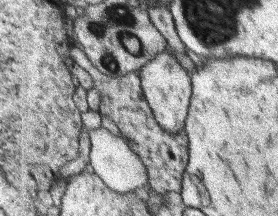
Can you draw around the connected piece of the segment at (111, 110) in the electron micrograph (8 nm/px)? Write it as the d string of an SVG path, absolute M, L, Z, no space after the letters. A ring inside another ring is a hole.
M78 47L70 48L70 58L78 68L85 70L92 81L93 89L99 93L99 113L112 118L129 141L130 149L146 164L150 187L157 195L170 191L182 193L182 181L189 167L189 138L186 130L181 136L166 131L154 116L149 101L145 99L139 72L127 73L123 77L105 77L88 60L86 53Z

